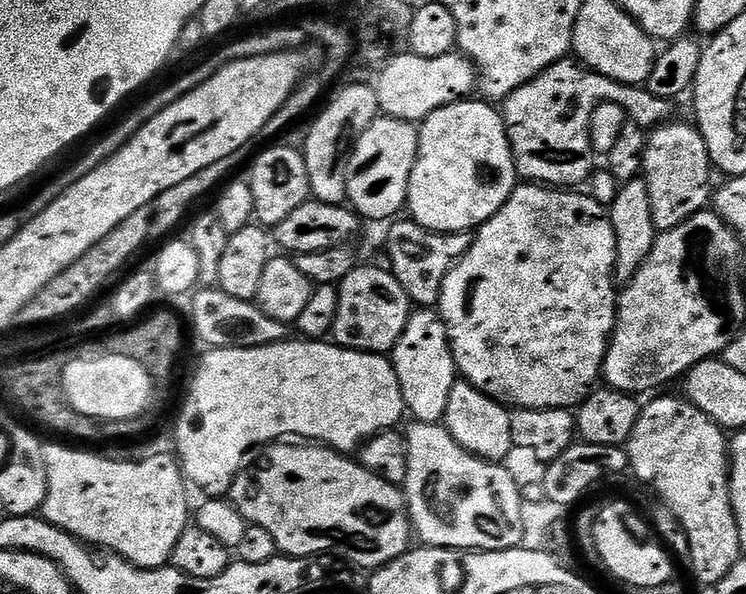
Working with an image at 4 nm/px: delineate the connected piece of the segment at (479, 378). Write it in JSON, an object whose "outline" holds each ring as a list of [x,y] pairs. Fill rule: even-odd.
{"outline":[[[531,182],[521,183],[510,194],[510,198],[506,202],[506,206],[502,206],[502,210],[498,210],[498,214],[494,214],[494,218],[490,218],[485,224],[480,225],[478,231],[475,233],[471,246],[468,251],[456,261],[456,264],[450,270],[450,274],[445,278],[443,286],[440,288],[440,302],[438,311],[440,317],[446,322],[446,330],[450,338],[450,346],[454,354],[454,362],[456,363],[456,371],[463,379],[467,380],[469,384],[473,384],[478,390],[482,390],[487,396],[493,396],[495,400],[499,400],[505,406],[511,406],[513,409],[518,408],[567,408],[569,410],[575,409],[577,405],[583,401],[584,397],[589,392],[593,391],[594,385],[601,379],[602,369],[604,366],[604,355],[608,353],[608,342],[612,338],[612,333],[616,326],[616,309],[618,307],[618,292],[617,289],[612,289],[614,285],[614,273],[616,271],[616,235],[612,229],[612,221],[603,211],[599,202],[591,194],[585,194],[580,190],[561,190],[543,184],[533,184]]]}

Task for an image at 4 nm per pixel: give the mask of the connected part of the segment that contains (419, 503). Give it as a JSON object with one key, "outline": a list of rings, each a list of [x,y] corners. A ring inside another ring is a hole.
{"outline":[[[412,422],[412,423],[409,423],[409,425],[410,425],[409,428],[406,428],[406,439],[408,441],[408,469],[406,470],[406,478],[404,479],[404,483],[402,485],[402,491],[404,493],[404,498],[408,506],[408,515],[412,521],[412,526],[413,526],[415,535],[419,537],[419,539],[421,536],[421,538],[424,539],[421,541],[423,541],[423,543],[430,548],[454,548],[457,550],[471,550],[474,552],[505,552],[505,550],[508,548],[521,547],[523,540],[520,540],[520,539],[522,539],[524,536],[524,500],[522,497],[520,497],[520,488],[518,485],[516,485],[516,480],[514,477],[512,477],[511,470],[508,468],[504,468],[508,466],[505,466],[503,463],[500,463],[494,460],[483,460],[480,456],[475,456],[474,454],[470,454],[469,452],[467,452],[466,449],[464,449],[462,446],[458,444],[458,442],[456,441],[456,439],[453,438],[453,436],[451,436],[448,433],[448,429],[444,427],[443,423],[422,424],[419,422]]]}

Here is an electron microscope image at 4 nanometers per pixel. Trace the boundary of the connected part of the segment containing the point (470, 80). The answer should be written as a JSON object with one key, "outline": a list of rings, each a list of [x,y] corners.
{"outline":[[[408,50],[384,65],[374,87],[381,113],[385,117],[422,122],[442,106],[450,106],[471,97],[478,88],[478,73],[475,64],[459,51],[446,54],[442,58],[422,58]]]}

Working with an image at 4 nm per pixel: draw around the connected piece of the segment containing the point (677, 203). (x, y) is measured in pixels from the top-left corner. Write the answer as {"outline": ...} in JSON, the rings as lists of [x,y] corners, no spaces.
{"outline":[[[665,122],[659,128],[651,129],[648,132],[648,145],[644,148],[642,178],[650,190],[650,210],[654,214],[657,233],[669,232],[682,226],[691,216],[697,216],[698,213],[705,211],[714,196],[714,183],[712,184],[714,165],[699,128],[692,122],[676,123]]]}

